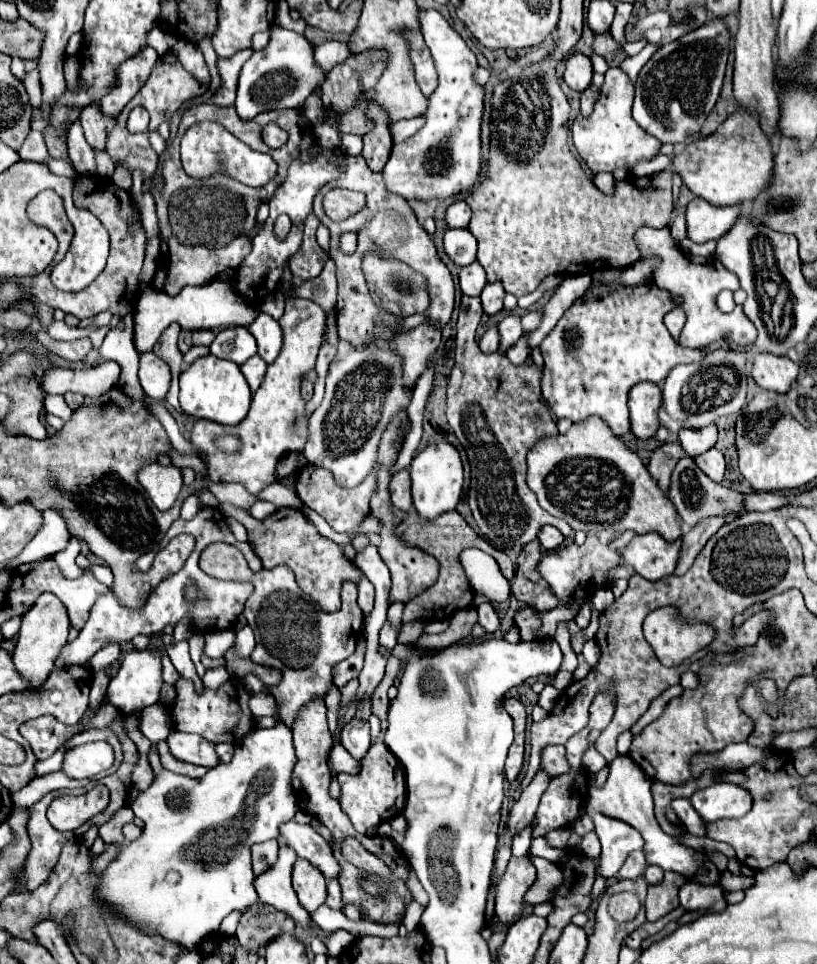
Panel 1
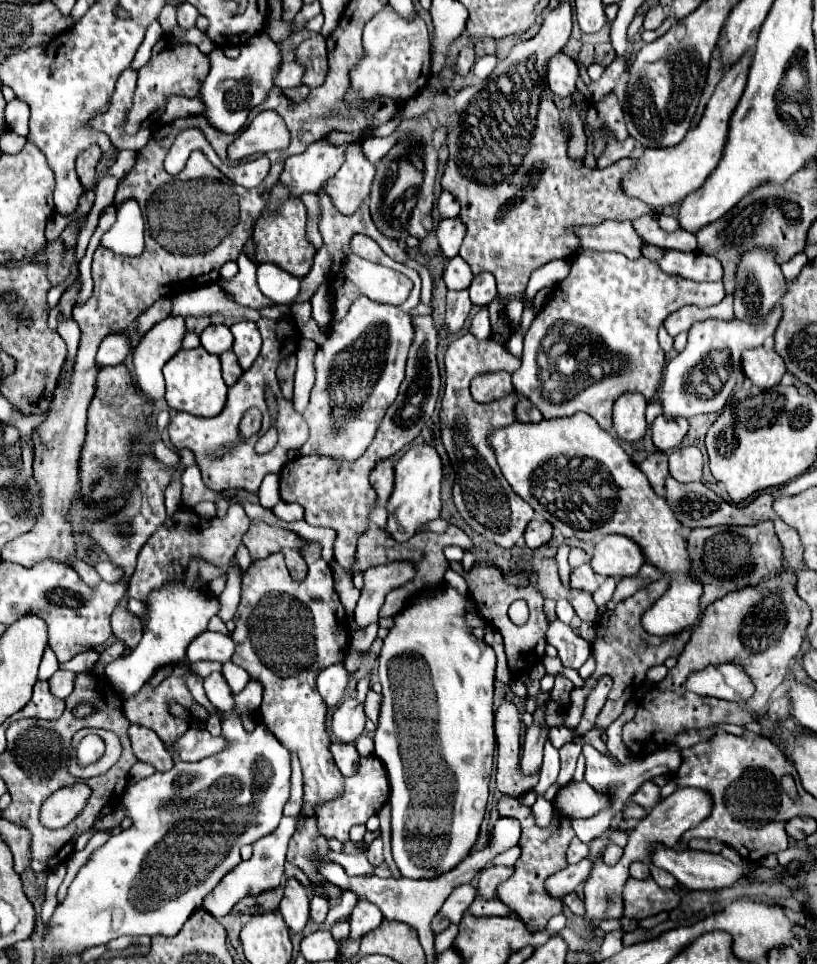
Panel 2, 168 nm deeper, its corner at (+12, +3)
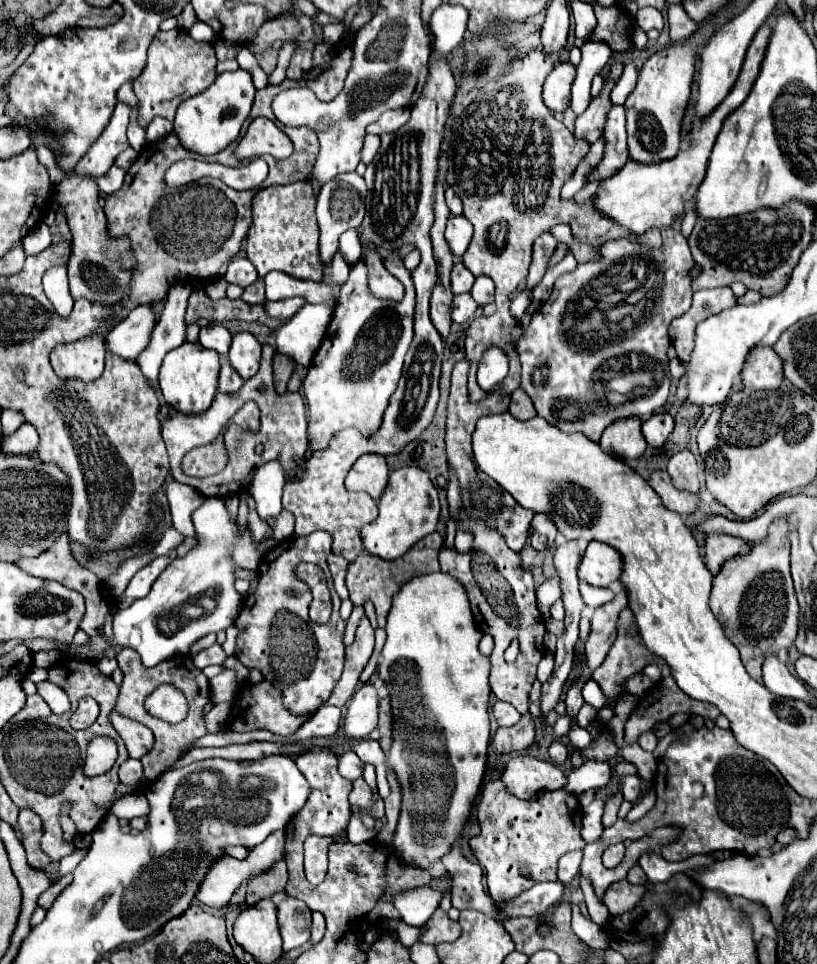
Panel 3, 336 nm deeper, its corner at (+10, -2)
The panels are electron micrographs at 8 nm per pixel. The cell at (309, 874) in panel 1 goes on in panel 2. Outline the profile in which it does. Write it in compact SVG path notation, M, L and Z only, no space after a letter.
M286 880L284 884L284 898L280 900L278 912L282 914L290 932L302 932L308 922L310 900L304 886L298 880Z

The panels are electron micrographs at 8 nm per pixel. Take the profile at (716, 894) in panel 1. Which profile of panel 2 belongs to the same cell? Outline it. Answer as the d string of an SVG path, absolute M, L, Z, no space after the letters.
M650 864L650 874L658 882L658 886L662 886L662 888L674 888L676 886L676 878L670 872L666 872L662 868L656 868L654 864Z

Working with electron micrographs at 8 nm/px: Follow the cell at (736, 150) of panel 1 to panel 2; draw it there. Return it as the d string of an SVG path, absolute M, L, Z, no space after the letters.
M744 54L718 82L712 98L706 104L706 110L694 130L688 130L686 138L672 148L648 148L634 162L634 168L622 178L622 190L630 198L638 198L650 208L666 208L680 202L686 194L698 190L702 182L710 176L710 170L722 158L722 146L726 144L726 128L738 98L746 86L746 74L750 68L750 54Z

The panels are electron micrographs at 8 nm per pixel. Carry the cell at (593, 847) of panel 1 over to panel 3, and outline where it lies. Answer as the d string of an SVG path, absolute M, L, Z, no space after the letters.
M578 849L578 851L566 853L566 855L558 861L558 879L560 879L562 883L570 883L570 881L578 875L582 857L584 857L584 855L582 855L582 851Z

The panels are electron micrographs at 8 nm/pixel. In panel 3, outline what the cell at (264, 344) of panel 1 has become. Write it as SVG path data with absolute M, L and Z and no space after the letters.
M240 331L232 339L232 347L230 347L228 357L230 357L232 367L240 373L240 377L242 379L250 379L258 371L260 353L262 353L262 347L256 341L256 337L252 333Z

